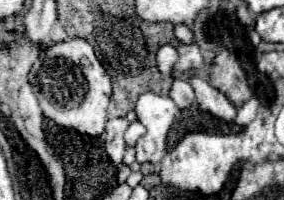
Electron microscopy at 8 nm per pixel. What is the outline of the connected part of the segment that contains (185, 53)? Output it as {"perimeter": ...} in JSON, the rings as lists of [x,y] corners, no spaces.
{"perimeter":[[[191,43],[191,45],[181,45],[177,51],[179,51],[181,57],[179,57],[177,65],[175,65],[175,73],[173,73],[173,77],[179,77],[183,71],[199,69],[199,67],[203,65],[203,57],[201,57],[199,47],[197,47],[195,43]]]}

